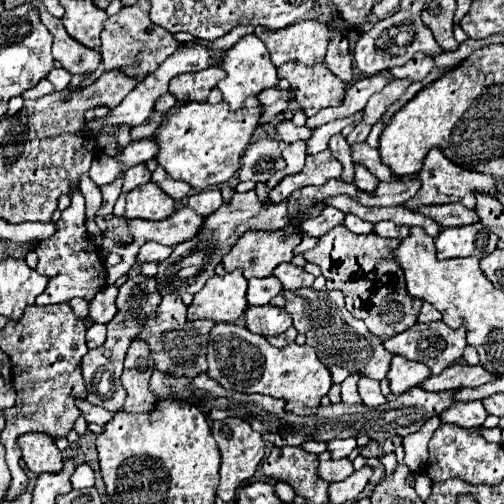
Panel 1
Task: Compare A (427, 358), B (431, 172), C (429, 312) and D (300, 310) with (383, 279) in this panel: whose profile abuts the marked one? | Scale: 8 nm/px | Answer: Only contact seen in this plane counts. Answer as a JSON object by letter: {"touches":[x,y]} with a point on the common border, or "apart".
{"A":{"touches":[401,332]},"B":"apart","C":{"touches":[419,312]},"D":{"touches":[345,305]}}

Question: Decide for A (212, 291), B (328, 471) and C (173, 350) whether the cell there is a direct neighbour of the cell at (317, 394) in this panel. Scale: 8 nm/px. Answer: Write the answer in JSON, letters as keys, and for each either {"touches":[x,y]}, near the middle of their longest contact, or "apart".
{"A":{"touches":[225,322]},"B":"apart","C":{"touches":[207,346]}}

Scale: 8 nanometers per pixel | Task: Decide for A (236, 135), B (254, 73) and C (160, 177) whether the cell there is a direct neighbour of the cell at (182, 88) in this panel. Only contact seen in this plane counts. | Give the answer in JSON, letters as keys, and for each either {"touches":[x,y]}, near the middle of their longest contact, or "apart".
{"A":{"touches":[196,101]},"B":{"touches":[225,73]},"C":"apart"}

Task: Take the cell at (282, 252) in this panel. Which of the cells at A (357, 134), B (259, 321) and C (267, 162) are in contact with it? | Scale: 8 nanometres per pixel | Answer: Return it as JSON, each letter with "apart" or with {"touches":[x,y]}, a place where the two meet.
{"A":"apart","B":"apart","C":"apart"}

